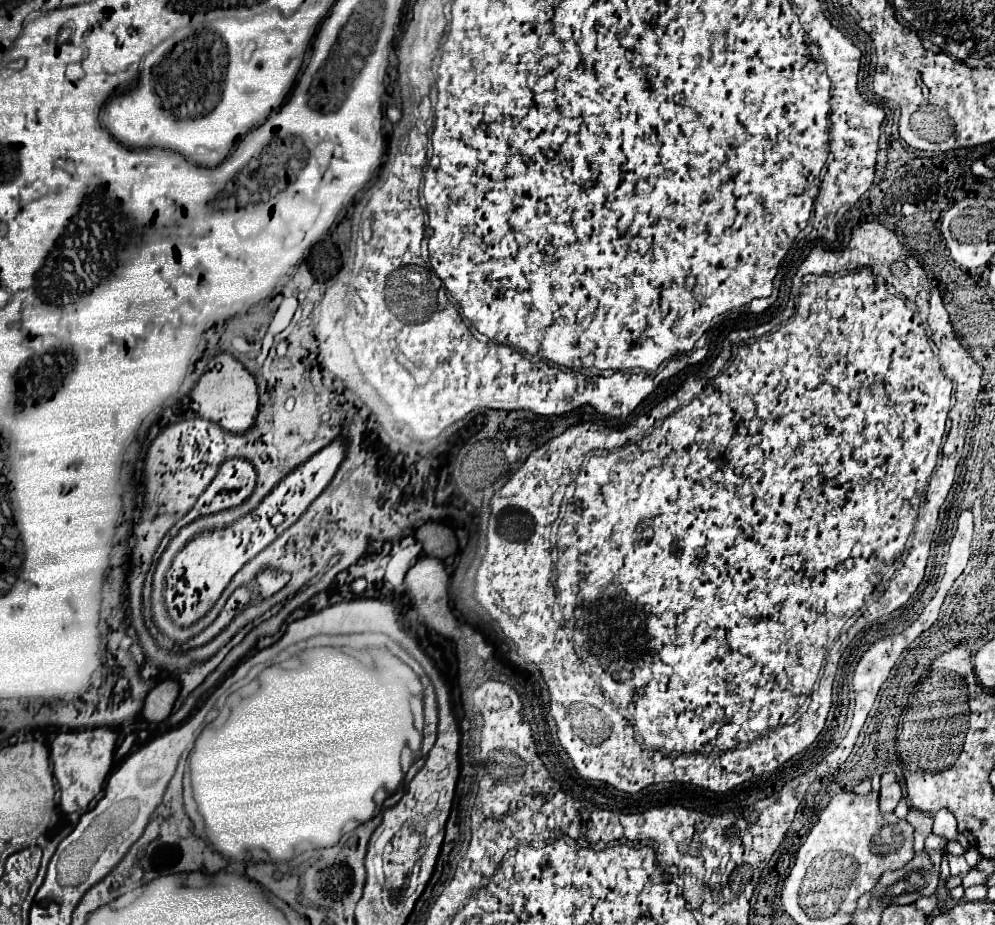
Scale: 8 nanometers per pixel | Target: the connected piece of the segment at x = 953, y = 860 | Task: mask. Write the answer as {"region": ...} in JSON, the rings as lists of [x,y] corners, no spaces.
{"region":[[[944,849],[944,855],[948,857],[951,876],[959,876],[964,878],[969,873],[970,867],[964,857],[948,855],[948,851],[946,851],[946,849]]]}

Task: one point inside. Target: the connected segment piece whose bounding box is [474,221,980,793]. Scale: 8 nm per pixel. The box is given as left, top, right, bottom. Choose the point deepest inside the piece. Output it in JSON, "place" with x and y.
{"place":[753,501]}

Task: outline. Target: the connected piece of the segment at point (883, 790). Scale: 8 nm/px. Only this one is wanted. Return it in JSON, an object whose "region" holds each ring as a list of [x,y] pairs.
{"region":[[[894,773],[882,775],[882,787],[880,787],[880,811],[894,811],[898,801],[902,799],[902,787]]]}

